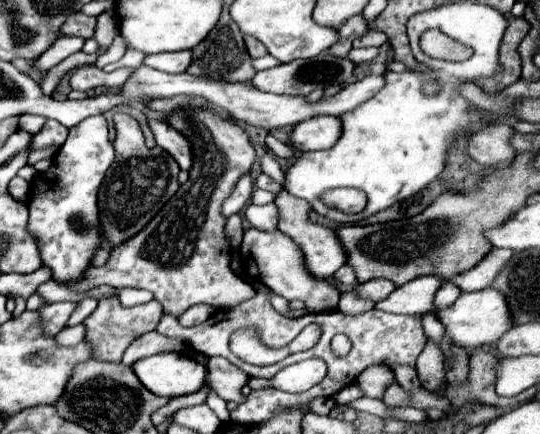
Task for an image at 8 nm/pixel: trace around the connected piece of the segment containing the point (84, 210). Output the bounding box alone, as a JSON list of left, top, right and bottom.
[27,116,115,284]

